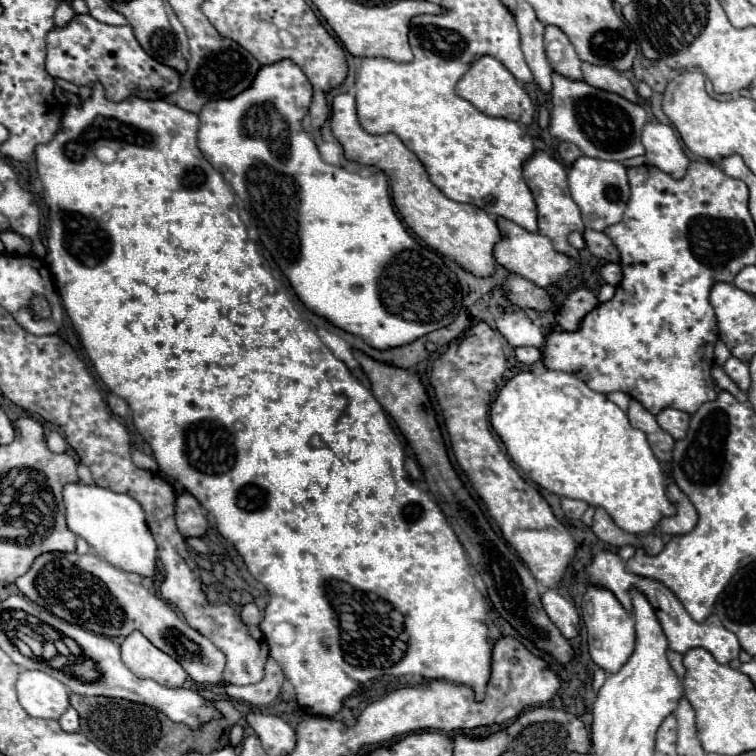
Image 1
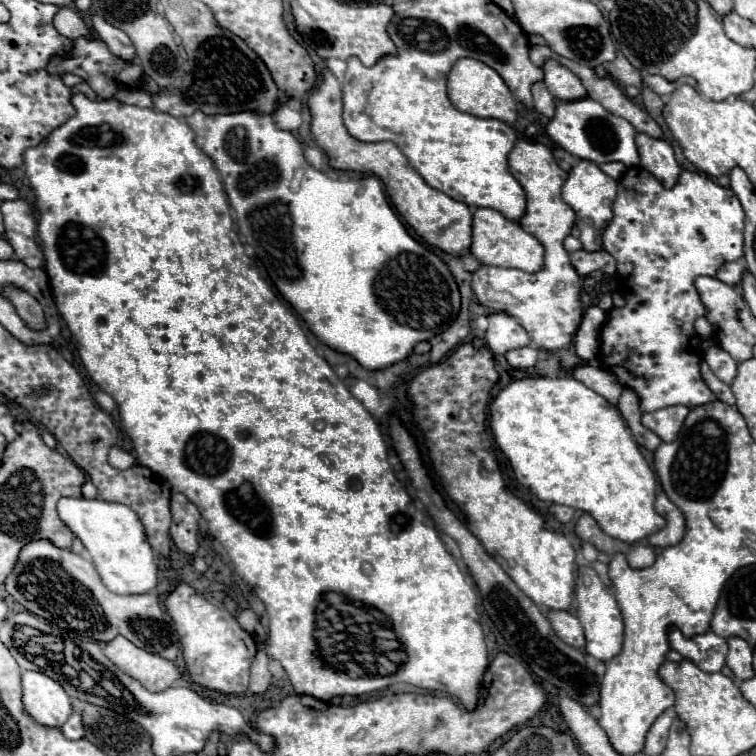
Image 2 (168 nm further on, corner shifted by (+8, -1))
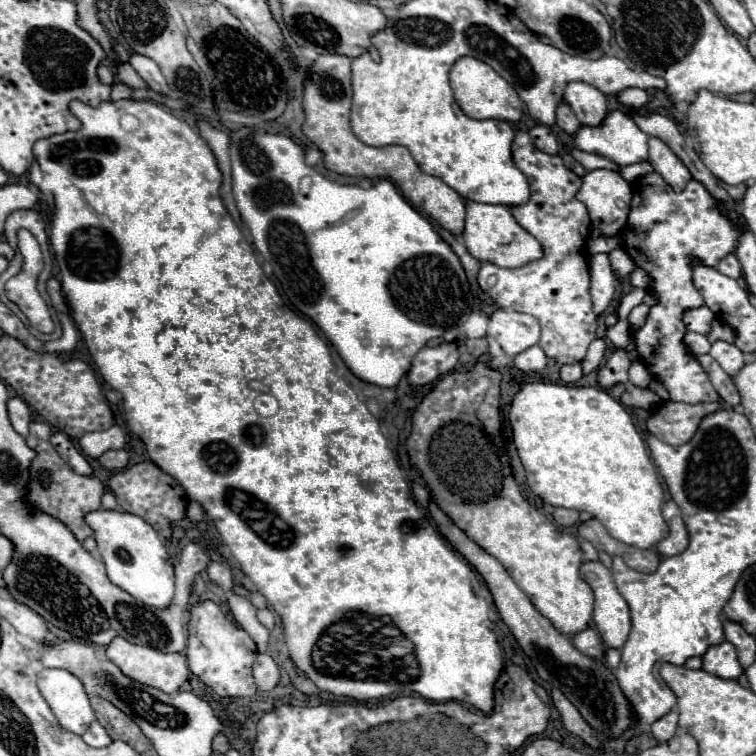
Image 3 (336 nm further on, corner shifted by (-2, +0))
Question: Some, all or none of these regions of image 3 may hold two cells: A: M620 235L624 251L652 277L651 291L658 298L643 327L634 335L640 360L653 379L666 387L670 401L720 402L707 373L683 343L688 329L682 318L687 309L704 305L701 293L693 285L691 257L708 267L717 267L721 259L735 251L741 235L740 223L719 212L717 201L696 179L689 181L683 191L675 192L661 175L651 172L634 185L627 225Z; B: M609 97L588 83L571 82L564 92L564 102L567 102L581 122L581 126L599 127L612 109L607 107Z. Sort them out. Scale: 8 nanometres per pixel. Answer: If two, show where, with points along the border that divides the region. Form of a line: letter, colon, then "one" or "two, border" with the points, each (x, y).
A: one
B: one

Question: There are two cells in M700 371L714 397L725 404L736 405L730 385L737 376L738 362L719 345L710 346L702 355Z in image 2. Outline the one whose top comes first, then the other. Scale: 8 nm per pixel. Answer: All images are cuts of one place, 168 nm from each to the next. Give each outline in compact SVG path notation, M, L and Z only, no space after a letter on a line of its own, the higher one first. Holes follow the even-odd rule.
M719 345L710 346L704 351L702 359L719 380L725 384L732 384L733 379L737 376L738 362L726 350L722 350Z
M704 360L701 361L700 371L703 381L705 381L707 387L711 389L716 399L725 402L725 404L736 405L735 395L733 391L731 391L730 385L719 380Z

